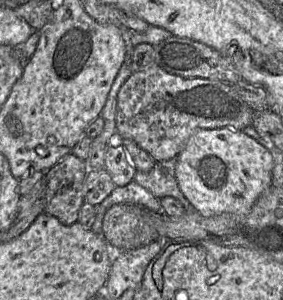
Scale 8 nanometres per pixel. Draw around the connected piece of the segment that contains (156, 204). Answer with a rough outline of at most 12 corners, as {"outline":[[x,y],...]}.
{"outline":[[135,180],[97,207],[91,230],[103,233],[103,218],[113,205],[133,204],[164,213],[160,199]]}

